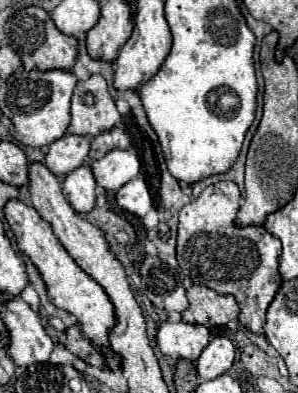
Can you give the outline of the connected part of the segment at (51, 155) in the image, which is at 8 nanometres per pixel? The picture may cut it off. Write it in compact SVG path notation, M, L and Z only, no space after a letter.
M64 135L56 139L46 153L44 165L56 175L64 177L84 165L90 151L90 139L82 135Z

